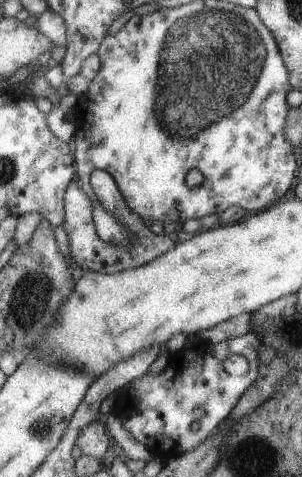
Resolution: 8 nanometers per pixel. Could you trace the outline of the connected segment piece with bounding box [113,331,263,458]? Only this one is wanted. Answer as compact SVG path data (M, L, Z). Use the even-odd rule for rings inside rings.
M251 331L239 338L227 339L217 344L199 342L191 349L175 352L170 355L169 363L158 374L145 374L118 390L113 414L121 420L131 436L144 444L152 455L172 458L192 451L231 416L247 389L256 382L260 375L259 350L262 344L260 336ZM231 354L242 355L249 362L249 370L244 375L227 374L227 370L223 368L225 358Z

